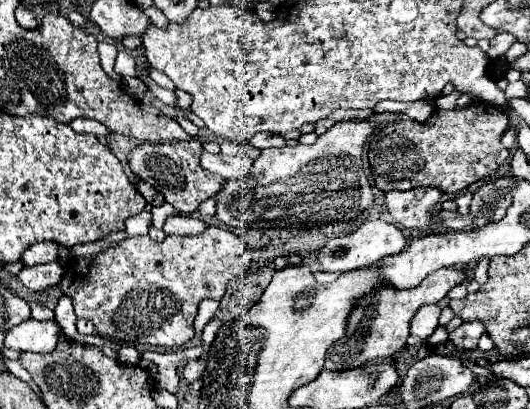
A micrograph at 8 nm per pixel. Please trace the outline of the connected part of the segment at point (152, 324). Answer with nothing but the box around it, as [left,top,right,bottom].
[60,226,250,348]

